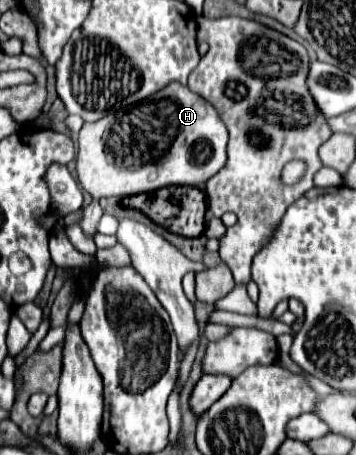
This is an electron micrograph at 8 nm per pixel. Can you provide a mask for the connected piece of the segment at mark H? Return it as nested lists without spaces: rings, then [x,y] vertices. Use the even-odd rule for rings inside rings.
[[[169,84],[155,92],[147,100],[133,104],[127,110],[113,112],[101,120],[85,122],[79,132],[77,150],[77,176],[79,184],[97,200],[103,196],[133,196],[153,192],[163,186],[193,186],[203,188],[205,182],[215,176],[227,162],[227,128],[219,120],[219,114],[203,98],[195,96],[187,86]]]

